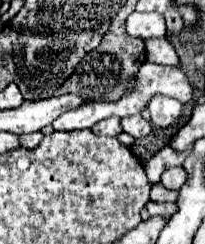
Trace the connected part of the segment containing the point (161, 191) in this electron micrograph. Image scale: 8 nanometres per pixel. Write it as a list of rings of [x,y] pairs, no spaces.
[[[155,183],[151,187],[151,199],[157,203],[165,203],[165,201],[175,201],[177,199],[177,191],[169,191],[165,189],[161,183]]]

